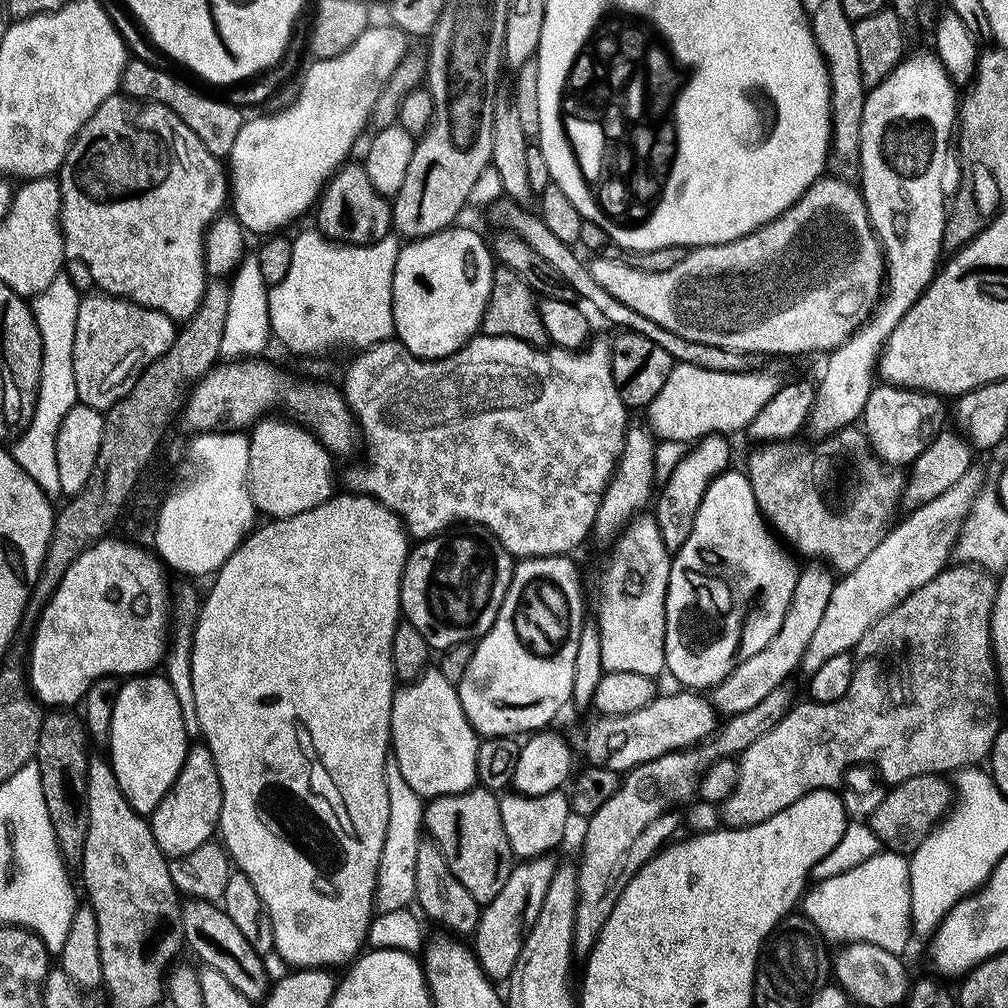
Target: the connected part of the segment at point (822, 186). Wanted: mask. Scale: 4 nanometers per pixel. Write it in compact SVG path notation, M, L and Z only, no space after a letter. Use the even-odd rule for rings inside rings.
M821 178L815 180L810 187L794 202L781 216L774 218L769 224L762 225L758 230L746 234L737 240L731 240L725 244L705 244L696 246L689 251L686 258L679 262L678 266L671 267L665 273L648 273L642 269L631 268L621 261L611 261L600 256L596 261L588 264L590 274L594 276L598 286L606 290L622 306L630 306L630 310L636 310L658 326L673 331L681 338L689 339L690 342L704 343L706 346L721 347L724 351L760 352L765 358L771 356L800 356L803 352L821 352L827 354L833 348L842 346L847 339L868 320L881 301L882 289L886 284L885 252L880 245L880 240L872 228L871 218L868 217L866 202L861 189L854 183L844 178Z

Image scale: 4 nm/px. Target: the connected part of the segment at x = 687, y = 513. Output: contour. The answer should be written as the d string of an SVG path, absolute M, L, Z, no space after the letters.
M716 433L697 441L679 460L678 466L674 468L670 478L662 485L661 496L655 497L654 506L656 504L656 509L652 515L658 522L663 542L665 542L669 552L673 554L679 552L689 538L698 507L702 504L702 498L705 497L710 482L714 477L727 471L731 465L729 462L732 452L727 440L729 439L725 435Z

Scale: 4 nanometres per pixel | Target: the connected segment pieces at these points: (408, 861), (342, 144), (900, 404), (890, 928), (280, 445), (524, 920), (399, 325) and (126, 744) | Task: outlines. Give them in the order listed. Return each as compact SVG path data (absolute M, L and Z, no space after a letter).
M393 756L387 760L386 782L390 799L390 815L387 823L386 842L383 844L382 858L379 859L376 899L374 901L381 913L407 909L415 901L416 854L422 841L425 809L423 797L410 788L410 784L402 776L401 768Z
M380 24L377 28L376 25L369 26L349 48L342 50L342 54L338 54L334 58L313 59L311 61L312 65L304 72L304 78L302 77L299 81L300 93L293 102L292 107L273 111L271 114L263 114L264 116L256 116L253 120L252 117L245 119L242 130L238 130L238 139L234 141L234 150L230 150L230 154L226 158L227 167L230 169L230 208L232 204L233 209L231 208L231 211L234 213L236 221L244 227L245 233L264 232L263 234L272 234L283 229L280 228L283 224L298 219L308 207L311 209L319 201L325 185L332 179L337 169L349 159L348 151L355 146L356 139L364 132L364 127L366 129L369 127L372 111L390 78L390 74L394 74L394 70L398 70L398 62L402 62L402 58L407 56L410 51L409 37L405 36L399 28L385 24Z
M880 382L866 398L862 417L862 431L872 443L872 450L893 466L908 466L926 450L937 432L945 427L945 401L935 392L922 392L918 388L897 388L896 385Z
M882 850L840 875L817 881L802 898L802 912L814 922L825 941L834 944L870 943L901 955L910 938L914 909L910 902L907 857Z
M265 418L248 436L248 489L257 513L272 520L285 520L294 514L314 510L334 494L332 463L334 457L303 424L291 419Z
M545 854L525 860L513 867L506 884L502 886L496 897L489 904L483 905L480 921L474 933L474 951L476 960L485 976L493 982L507 981L514 970L514 962L518 962L518 954L524 945L524 939L530 934L538 914L542 910L542 902L546 898L546 890L550 890L550 880L554 878L558 863L555 855Z
M453 226L444 228L440 232L435 232L429 236L423 236L420 240L409 240L401 247L398 254L398 262L394 266L394 286L392 287L392 309L394 310L394 333L395 339L399 341L404 348L412 356L417 356L417 361L441 360L450 354L454 354L467 344L473 336L480 332L480 323L482 322L482 314L486 310L486 302L490 296L490 286L492 285L492 274L494 271L494 256L490 251L489 245L484 244L484 240L472 228L460 228L461 226Z
M141 674L121 683L118 702L112 707L106 745L107 759L126 802L141 814L151 814L162 798L166 798L190 747L182 706L178 704L172 684L163 675L156 675L160 674Z

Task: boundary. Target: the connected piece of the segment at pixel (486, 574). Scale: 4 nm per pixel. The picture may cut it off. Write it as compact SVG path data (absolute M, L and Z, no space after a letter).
M456 526L439 536L419 541L409 551L400 579L400 610L403 619L426 638L429 649L443 650L459 644L479 641L490 631L512 581L514 558L487 528Z

